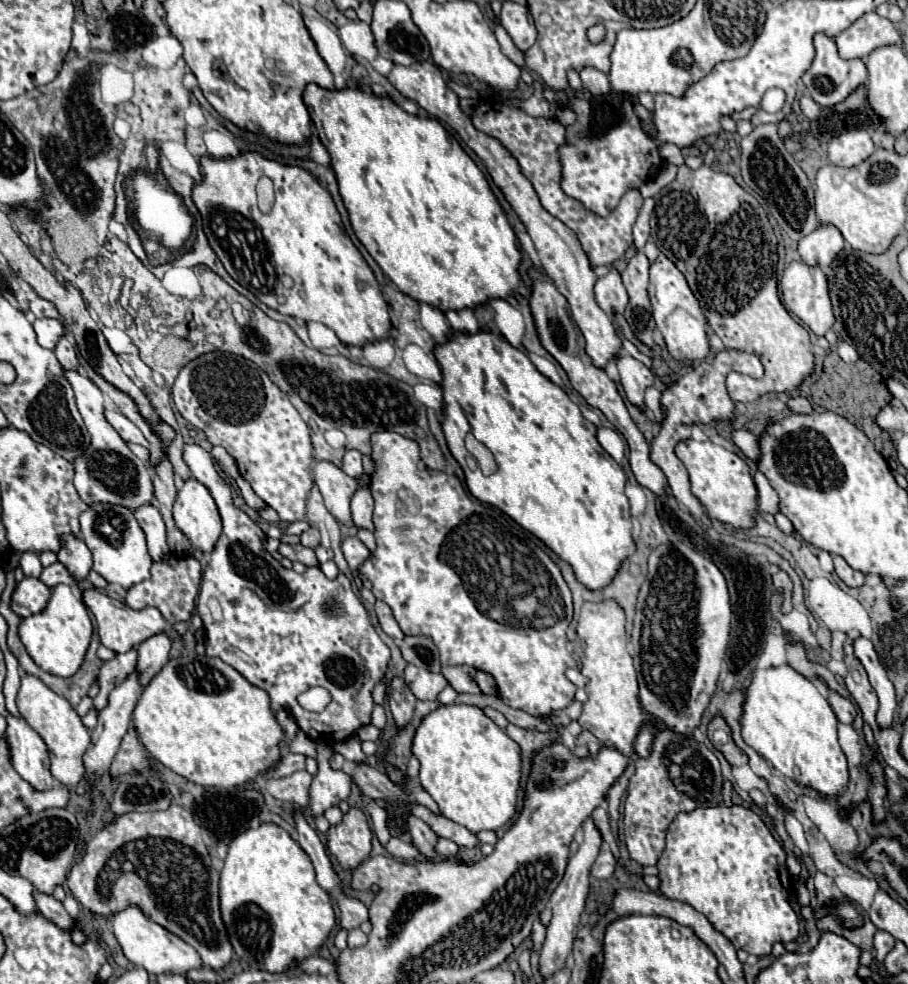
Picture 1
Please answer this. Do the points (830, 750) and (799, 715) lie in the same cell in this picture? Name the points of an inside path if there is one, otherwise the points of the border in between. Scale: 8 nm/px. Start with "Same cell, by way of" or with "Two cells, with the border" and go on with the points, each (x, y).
Same cell, by way of (805, 739)

